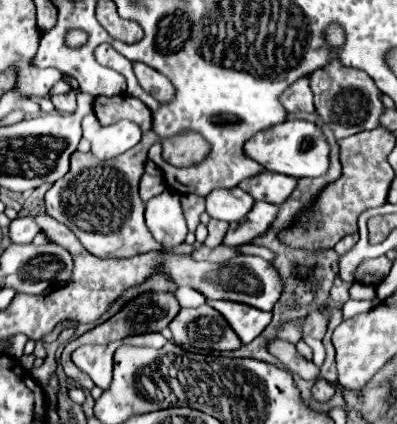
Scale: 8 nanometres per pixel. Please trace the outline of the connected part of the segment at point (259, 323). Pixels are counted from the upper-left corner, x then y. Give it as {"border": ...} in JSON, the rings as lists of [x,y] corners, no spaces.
{"border":[[[208,301],[208,305],[212,305],[216,311],[224,315],[224,319],[230,323],[230,327],[236,331],[244,345],[256,339],[272,319],[272,313],[236,301]]]}

